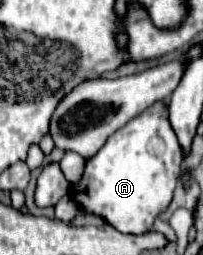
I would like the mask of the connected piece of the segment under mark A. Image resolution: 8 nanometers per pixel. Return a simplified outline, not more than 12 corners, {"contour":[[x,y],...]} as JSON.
{"contour":[[168,104],[118,128],[70,186],[80,210],[144,234],[182,152]]}

